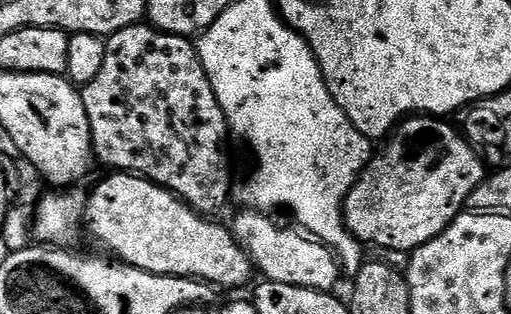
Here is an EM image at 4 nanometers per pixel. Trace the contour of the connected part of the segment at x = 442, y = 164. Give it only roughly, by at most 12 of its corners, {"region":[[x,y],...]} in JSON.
{"region":[[413,115],[344,199],[361,244],[411,254],[484,181],[455,123]]}

